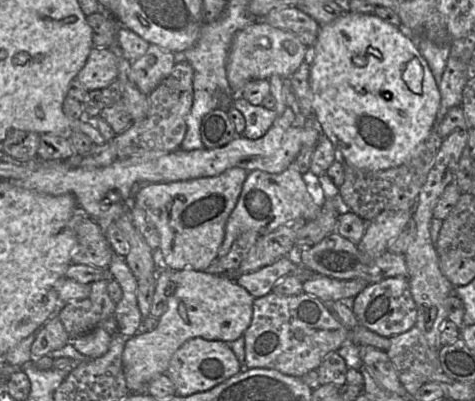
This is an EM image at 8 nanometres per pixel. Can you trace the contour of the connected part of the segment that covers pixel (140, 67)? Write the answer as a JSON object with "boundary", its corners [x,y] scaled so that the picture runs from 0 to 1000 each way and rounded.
{"boundary":[[[316,110],[301,140],[272,155],[276,192],[286,217],[312,237],[362,177],[368,135]]]}

